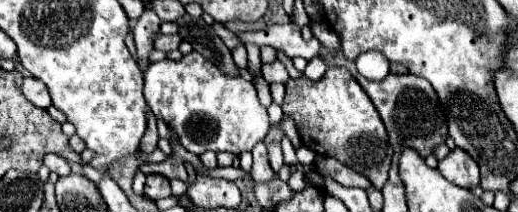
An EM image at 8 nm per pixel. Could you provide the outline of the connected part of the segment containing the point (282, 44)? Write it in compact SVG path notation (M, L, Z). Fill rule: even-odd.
M293 23L282 25L269 25L263 31L253 31L253 33L241 33L239 39L243 43L257 43L261 45L271 45L279 51L283 51L287 57L303 57L303 59L313 59L319 55L319 41L311 39L309 43L301 36L301 28Z

